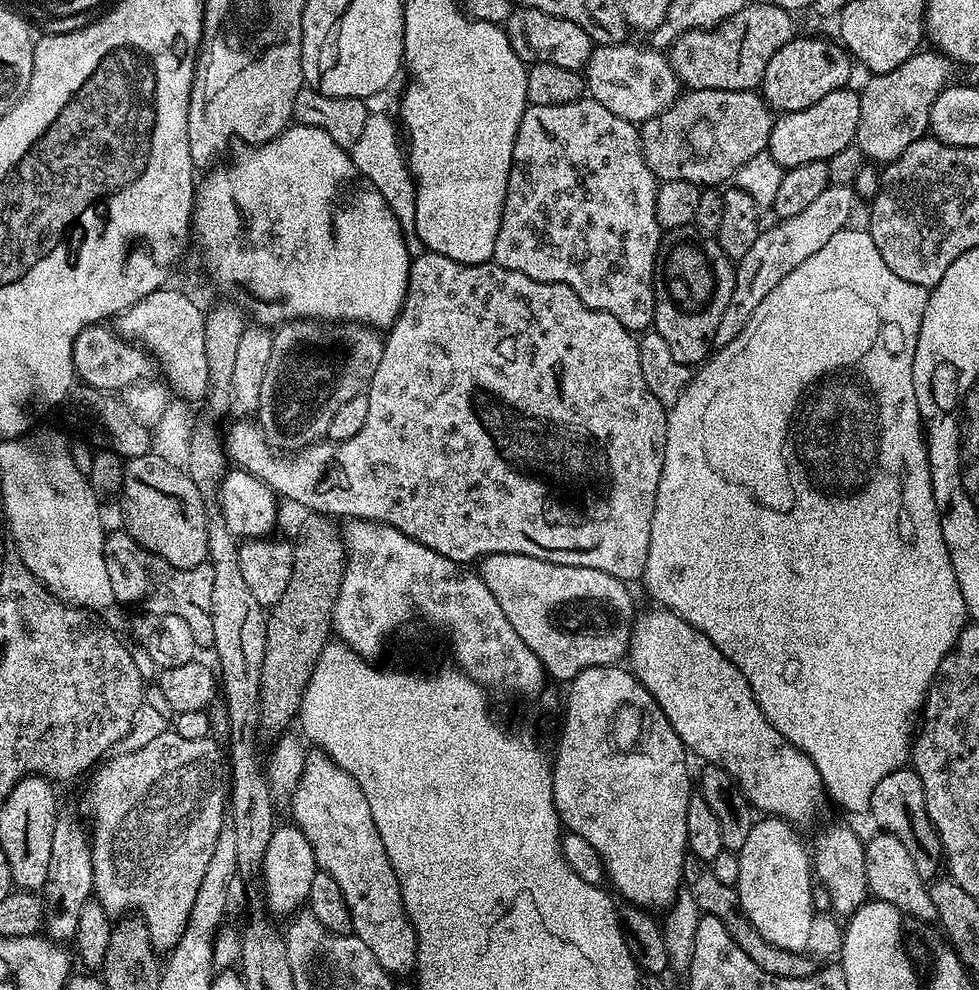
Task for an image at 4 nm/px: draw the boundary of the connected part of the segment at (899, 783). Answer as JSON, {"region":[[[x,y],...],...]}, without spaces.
{"region":[[[905,766],[886,774],[878,786],[874,786],[874,794],[870,794],[870,816],[876,819],[876,828],[894,834],[910,858],[914,858],[914,866],[924,881],[931,881],[931,876],[942,868],[942,849],[935,826],[930,822],[926,810],[926,798],[922,790],[922,778],[918,778],[916,769]]]}

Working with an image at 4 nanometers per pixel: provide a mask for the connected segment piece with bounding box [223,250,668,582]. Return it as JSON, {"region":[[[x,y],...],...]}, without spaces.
{"region":[[[425,250],[421,256],[415,257],[408,266],[408,293],[404,296],[404,304],[400,307],[399,314],[396,315],[395,322],[391,328],[387,329],[384,336],[384,349],[382,350],[382,362],[378,362],[378,370],[374,370],[374,378],[368,384],[366,395],[370,402],[370,411],[366,417],[366,422],[354,438],[345,440],[323,439],[315,444],[307,444],[305,448],[293,451],[289,454],[287,451],[272,447],[264,439],[264,433],[261,432],[259,423],[250,421],[248,418],[240,418],[237,424],[232,424],[228,428],[228,436],[223,437],[224,446],[228,453],[228,459],[235,467],[241,468],[243,472],[249,472],[266,486],[270,486],[277,497],[293,500],[296,504],[308,508],[309,513],[319,514],[329,518],[351,518],[353,520],[373,520],[376,524],[386,524],[422,542],[430,550],[442,554],[447,560],[452,560],[455,564],[468,566],[473,562],[479,562],[490,554],[526,554],[530,558],[542,558],[546,562],[558,562],[562,566],[586,566],[590,570],[602,570],[614,578],[625,582],[639,581],[646,570],[646,554],[650,550],[650,522],[654,522],[654,502],[658,498],[658,478],[662,478],[662,462],[666,454],[666,422],[668,414],[666,405],[658,402],[654,394],[650,394],[650,386],[646,386],[646,378],[642,378],[642,362],[638,362],[638,340],[633,333],[628,331],[614,314],[606,314],[602,310],[594,310],[574,294],[574,290],[565,284],[555,284],[554,282],[538,282],[534,278],[526,278],[526,274],[518,274],[514,270],[506,270],[498,266],[495,262],[483,264],[463,264],[455,261],[454,258],[444,257],[440,253]]]}

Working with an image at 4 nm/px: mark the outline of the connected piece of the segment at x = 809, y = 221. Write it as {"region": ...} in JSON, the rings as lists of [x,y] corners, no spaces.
{"region":[[[829,184],[810,206],[806,206],[793,217],[774,223],[776,225],[773,228],[765,227],[760,231],[750,250],[746,250],[746,254],[742,254],[742,258],[735,265],[734,290],[726,305],[726,314],[722,314],[718,330],[714,330],[712,342],[716,348],[726,346],[742,332],[746,322],[750,322],[754,310],[758,310],[762,298],[766,298],[766,294],[770,294],[770,290],[774,290],[774,286],[778,286],[778,282],[782,282],[782,278],[790,274],[790,270],[802,266],[802,262],[806,262],[810,254],[818,254],[818,250],[822,250],[822,246],[826,246],[826,242],[830,242],[834,234],[849,227],[851,220],[848,219],[851,218],[856,204],[858,205],[858,197],[849,185]]]}

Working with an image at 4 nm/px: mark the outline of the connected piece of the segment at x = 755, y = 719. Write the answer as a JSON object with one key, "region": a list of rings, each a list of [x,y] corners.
{"region":[[[656,606],[653,609],[653,612],[644,612],[641,616],[639,613],[635,617],[626,660],[642,686],[650,690],[670,726],[674,726],[674,734],[678,734],[693,757],[701,756],[704,764],[717,764],[719,768],[725,768],[757,813],[779,816],[793,826],[806,823],[815,814],[820,799],[824,800],[826,796],[824,783],[814,762],[810,762],[805,752],[782,738],[774,726],[770,726],[738,666],[727,660],[718,646],[706,638],[706,634],[667,608]]]}

